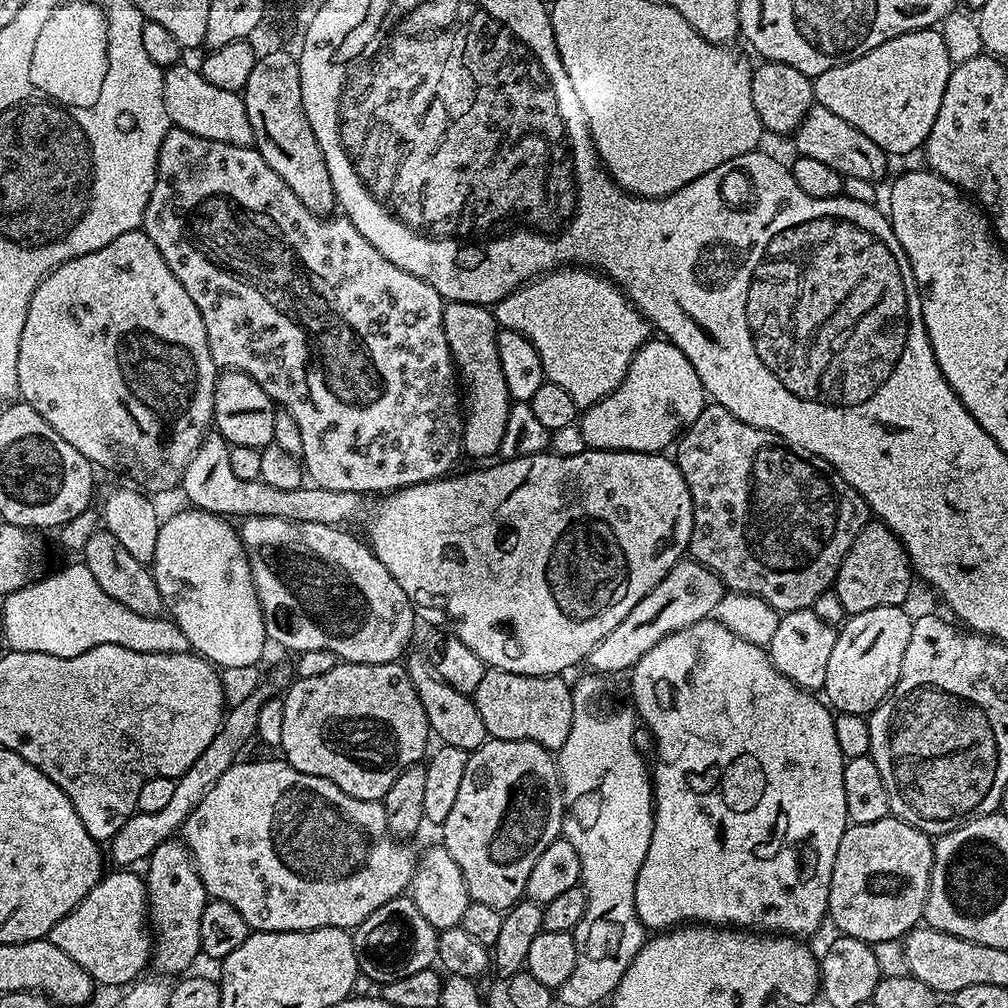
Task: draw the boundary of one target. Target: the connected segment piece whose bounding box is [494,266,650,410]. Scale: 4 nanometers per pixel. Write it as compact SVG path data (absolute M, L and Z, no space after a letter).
M561 266L553 271L543 273L531 280L527 284L520 285L506 298L502 298L494 305L494 315L496 323L500 328L509 328L518 334L522 334L534 346L534 350L538 352L538 358L542 360L545 377L549 381L554 382L558 386L562 386L562 390L566 390L570 394L570 398L574 398L577 409L583 410L591 406L594 402L598 402L606 394L610 394L622 382L622 378L626 374L626 370L632 361L632 355L643 346L644 341L649 339L650 324L641 316L638 309L630 303L627 296L624 295L619 284L612 283L607 276L595 271L589 270L584 266Z

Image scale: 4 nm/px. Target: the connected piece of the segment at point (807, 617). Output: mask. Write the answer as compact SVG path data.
M811 608L785 612L774 630L774 638L766 645L772 665L790 682L809 690L823 689L826 682L826 665L830 662L830 653L834 650L837 629L823 621Z

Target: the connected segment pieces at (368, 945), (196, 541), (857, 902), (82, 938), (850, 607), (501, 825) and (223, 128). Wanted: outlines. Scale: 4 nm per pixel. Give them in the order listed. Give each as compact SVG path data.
M411 895L396 896L393 900L388 900L370 918L366 918L352 932L352 941L354 942L354 954L360 967L361 976L369 976L377 985L383 986L394 982L398 978L407 978L409 974L418 974L418 970L426 970L437 963L436 951L438 942L436 937L438 930L422 918L418 911L418 906L414 906Z
M187 511L176 512L161 523L158 546L154 546L154 558L150 565L167 615L175 620L182 634L186 634L189 649L216 665L217 669L259 665L264 644L269 643L269 638L240 533L233 525L232 528L228 525L231 523L225 517L216 516L213 512Z
M891 814L878 822L852 824L845 828L842 842L838 842L838 858L834 858L834 874L830 878L828 916L836 923L835 931L873 946L907 936L921 923L924 914L932 873L933 843L933 837L927 832L910 826L905 820L897 820Z
M136 870L112 871L100 877L94 890L66 918L54 922L46 939L58 950L70 954L97 985L128 986L141 979L140 971L149 967L152 958L154 937L148 919L148 886L145 877Z
M870 522L856 533L854 542L836 575L834 589L845 613L874 610L878 606L907 605L914 573L904 544L891 530L879 522Z
M487 739L481 748L476 748L470 753L466 762L466 774L462 778L458 789L458 795L450 814L446 814L446 822L442 826L444 840L442 847L450 850L450 858L458 862L458 870L462 870L462 878L466 878L466 890L472 900L483 902L485 906L494 906L501 910L507 910L520 903L526 890L526 878L530 878L530 870L534 870L534 862L542 855L542 850L550 846L550 842L561 839L564 826L564 787L560 785L560 770L558 760L549 749L543 748L538 742L529 740L494 740Z
M182 62L165 69L163 96L168 119L175 127L197 134L200 138L225 142L239 148L248 148L255 143L243 97L239 93L211 85L202 78L199 69L190 68Z

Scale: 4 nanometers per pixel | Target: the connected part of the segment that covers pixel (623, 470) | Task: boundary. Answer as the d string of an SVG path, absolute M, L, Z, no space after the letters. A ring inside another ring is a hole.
M545 450L532 453L529 456L501 459L500 464L494 465L493 468L484 468L481 472L464 472L461 476L449 474L439 480L427 480L421 484L412 484L408 488L400 488L396 492L387 493L381 499L384 501L373 510L372 517L368 520L368 536L366 535L368 547L376 555L378 562L382 562L382 566L386 566L386 570L390 570L394 582L398 582L398 586L402 586L406 598L410 598L413 608L416 609L417 617L423 623L425 620L428 626L447 626L452 635L462 638L462 642L466 642L466 646L470 646L470 650L474 650L474 654L478 654L478 658L482 658L482 662L489 669L497 672L513 672L523 676L558 676L567 673L567 668L572 668L575 664L583 665L587 661L590 650L594 650L594 646L598 646L598 642L602 642L602 638L606 638L606 634L610 634L610 630L614 630L614 626L618 626L618 622L622 622L622 618L626 618L626 614L630 614L630 610L634 610L634 606L638 606L638 602L642 602L642 598L646 598L646 594L650 594L650 590L654 590L654 586L658 586L658 582L662 582L662 578L666 578L666 574L678 561L685 559L692 533L692 499L690 498L690 490L686 486L686 478L682 478L675 459L668 457L667 460L667 455L654 452L583 451L577 456L555 456L552 450Z

